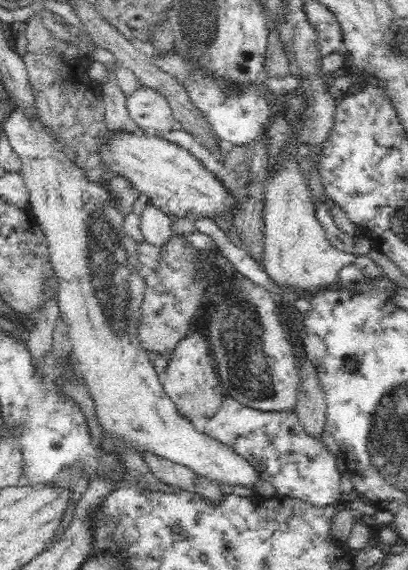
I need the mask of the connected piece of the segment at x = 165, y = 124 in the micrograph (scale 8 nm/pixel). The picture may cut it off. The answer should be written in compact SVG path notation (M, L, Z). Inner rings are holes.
M139 86L126 98L126 107L139 128L148 133L165 134L175 122L168 100L156 90Z

